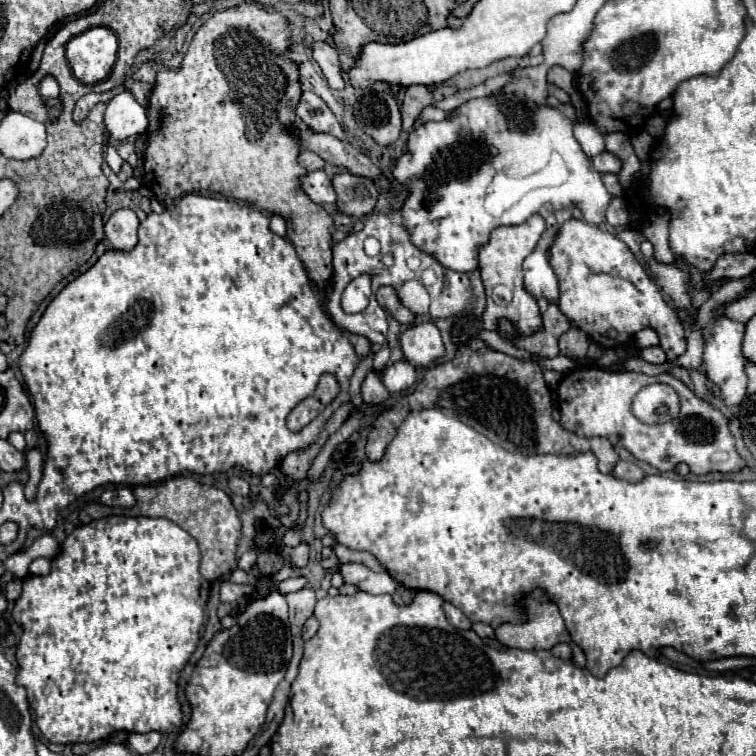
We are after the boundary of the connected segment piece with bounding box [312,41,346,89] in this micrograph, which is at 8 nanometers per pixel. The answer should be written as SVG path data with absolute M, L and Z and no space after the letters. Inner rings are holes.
M314 41L312 43L312 57L320 65L328 83L334 83L336 85L334 89L344 89L346 79L344 79L342 67L338 63L338 51L334 47L330 47L328 43L324 43L324 41Z

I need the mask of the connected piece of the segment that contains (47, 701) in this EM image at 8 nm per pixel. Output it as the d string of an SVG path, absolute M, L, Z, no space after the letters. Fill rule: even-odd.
M112 515L74 529L62 543L62 553L54 559L50 575L46 577L32 575L28 581L24 581L22 595L12 607L12 619L18 625L22 625L24 631L16 651L16 659L20 665L16 683L26 687L28 691L28 703L36 715L36 725L40 733L52 743L90 743L106 739L114 731L136 731L136 733L176 731L182 725L182 711L176 699L176 679L198 645L208 591L210 591L210 581L206 581L200 575L200 549L196 539L192 539L192 535L188 535L184 529L180 529L176 523L168 519Z

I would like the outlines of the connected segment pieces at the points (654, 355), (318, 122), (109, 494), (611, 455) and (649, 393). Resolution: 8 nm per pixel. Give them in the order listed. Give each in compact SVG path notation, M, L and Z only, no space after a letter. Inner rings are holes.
M648 347L648 349L642 349L640 351L640 357L648 363L654 363L654 365L660 365L660 363L666 363L666 355L662 351L662 347Z
M304 91L298 105L296 105L296 115L312 129L318 133L330 133L338 139L344 139L342 125L330 111L330 107L312 91Z
M120 487L116 491L104 491L100 497L102 505L112 505L112 507L132 507L136 503L136 497L130 487Z
M598 439L598 455L600 455L600 461L598 461L600 471L610 473L610 471L614 469L616 461L618 461L618 455L616 455L616 451L614 451L614 447L610 445L608 439Z
M666 384L646 386L632 401L632 415L636 415L636 419L648 425L668 423L676 419L678 413L680 413L680 397L676 395L672 387ZM660 405L668 407L666 415L656 415L656 407Z

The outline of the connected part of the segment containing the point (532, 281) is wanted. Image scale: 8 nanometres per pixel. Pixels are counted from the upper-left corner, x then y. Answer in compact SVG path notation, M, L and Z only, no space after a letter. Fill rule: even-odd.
M534 249L522 263L524 267L524 287L536 297L546 297L548 301L558 299L558 279L548 261L548 249Z

